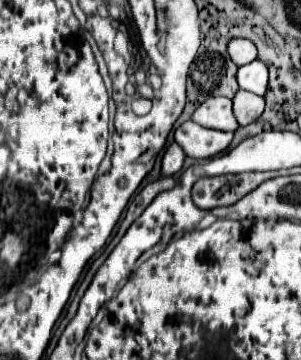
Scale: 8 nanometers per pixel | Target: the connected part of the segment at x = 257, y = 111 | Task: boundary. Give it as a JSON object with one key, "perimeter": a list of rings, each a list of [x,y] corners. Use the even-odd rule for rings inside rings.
{"perimeter":[[[237,91],[235,99],[233,99],[233,113],[239,121],[239,125],[249,125],[255,119],[261,117],[265,109],[265,99],[255,95],[255,93],[247,93],[247,91]]]}

